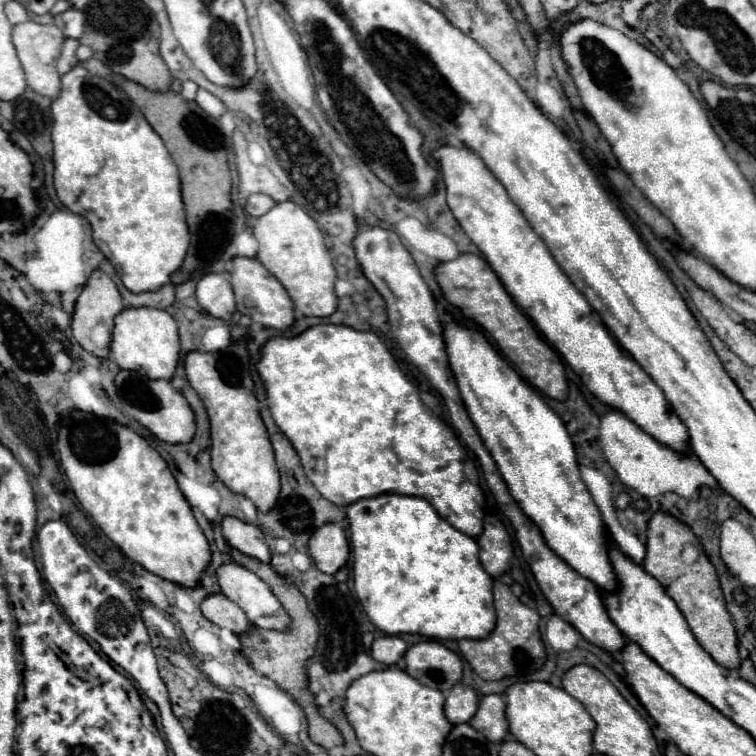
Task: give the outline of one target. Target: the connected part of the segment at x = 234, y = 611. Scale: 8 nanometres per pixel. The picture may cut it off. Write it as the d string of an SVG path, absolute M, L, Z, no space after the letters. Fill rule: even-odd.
M223 593L217 595L209 595L203 603L201 603L201 611L203 615L215 623L217 627L225 627L235 631L237 635L249 631L251 623L247 621L245 613L241 611L241 607L237 607L233 601L229 601Z

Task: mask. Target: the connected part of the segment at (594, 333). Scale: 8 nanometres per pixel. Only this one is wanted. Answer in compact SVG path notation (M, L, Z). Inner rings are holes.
M441 145L435 149L433 159L439 161L447 191L447 205L461 229L483 253L513 301L583 379L587 389L605 405L625 411L633 423L657 441L669 443L675 451L687 451L687 427L669 411L663 391L617 343L601 317L597 317L597 311L593 311L587 299L573 287L571 279L561 271L545 247L543 239L529 227L521 209L511 203L505 187L501 187L501 183L485 167L483 159L467 147L453 145Z

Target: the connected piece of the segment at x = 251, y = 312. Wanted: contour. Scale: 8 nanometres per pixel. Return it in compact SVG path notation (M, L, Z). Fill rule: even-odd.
M247 257L233 259L233 271L231 271L231 285L235 289L237 299L237 311L243 315L249 315L255 323L271 329L289 329L295 321L295 307L291 297L287 295L285 287L257 261Z

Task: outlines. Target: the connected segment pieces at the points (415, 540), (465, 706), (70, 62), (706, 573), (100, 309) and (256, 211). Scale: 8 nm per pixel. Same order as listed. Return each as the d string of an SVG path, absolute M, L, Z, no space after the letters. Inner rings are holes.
M385 493L371 499L361 499L345 513L351 523L353 575L355 591L369 621L387 635L421 633L427 639L485 639L495 629L493 607L493 579L479 567L477 541L451 527L433 511L429 501L421 497L407 497Z
M457 683L453 691L447 693L445 701L445 715L453 725L469 723L469 719L477 713L479 707L479 695L473 687L467 687L463 683Z
M67 39L67 41L65 41L63 51L61 51L61 57L57 59L57 71L59 71L59 75L65 75L67 71L71 71L71 69L79 63L77 57L75 57L77 45L79 45L77 39Z
M657 511L649 521L647 555L643 559L643 567L649 575L653 575L665 587L669 597L677 603L677 607L685 615L693 635L701 643L701 647L723 667L737 669L741 665L741 659L737 653L737 635L735 635L731 615L727 611L725 595L721 591L715 567L711 565L709 557L705 555L699 539L689 529L689 525L681 523L679 519L675 519L673 515L669 515L665 511ZM687 543L697 545L697 551L699 551L699 557L693 565L687 565L681 559L681 551Z
M93 271L93 275L89 277L83 293L77 299L75 305L75 313L73 313L73 337L77 339L77 343L97 355L97 357L107 357L109 349L111 349L111 333L113 333L113 321L115 317L123 311L123 301L119 295L117 285L111 281L111 277L103 271Z
M251 195L249 199L247 199L247 205L245 205L245 211L247 211L247 215L251 215L251 217L261 217L261 215L265 215L271 207L275 205L275 201L269 197L269 195Z

